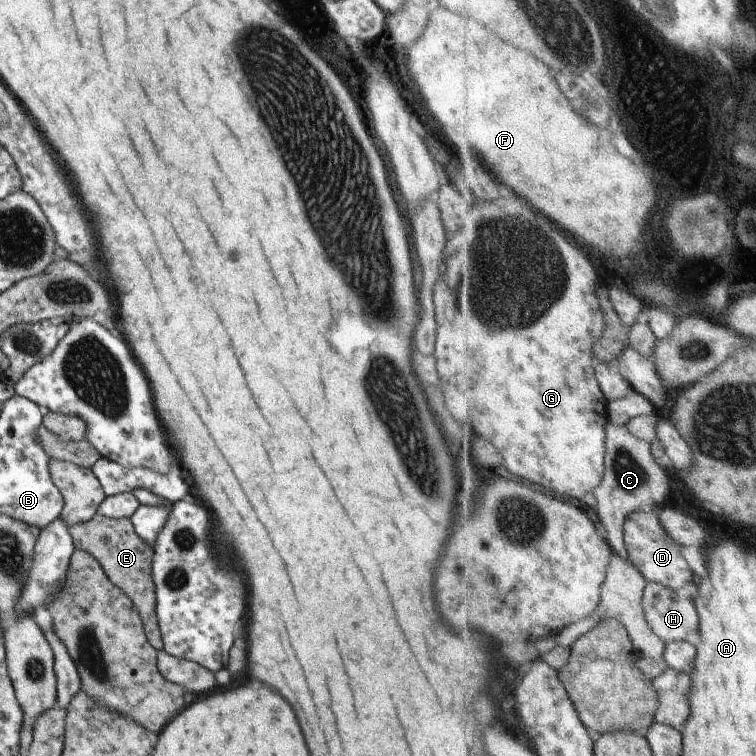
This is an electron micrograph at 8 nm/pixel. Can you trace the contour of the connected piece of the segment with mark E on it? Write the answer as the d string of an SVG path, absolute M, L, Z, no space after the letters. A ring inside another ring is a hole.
M95 513L93 519L71 525L68 533L78 551L90 554L102 568L105 576L132 602L141 619L148 643L156 650L162 649L162 640L155 614L155 586L150 577L152 550L136 534L131 521L109 518Z

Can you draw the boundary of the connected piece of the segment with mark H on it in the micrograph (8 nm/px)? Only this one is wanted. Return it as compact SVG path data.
M651 581L645 587L643 606L646 619L667 645L699 634L700 616L693 599L682 599L676 590Z

